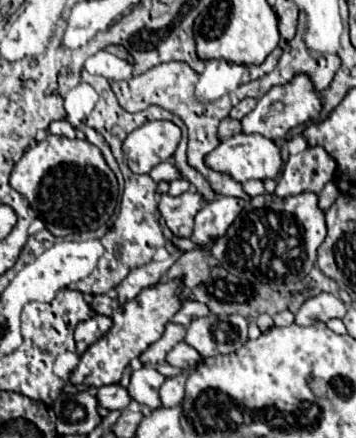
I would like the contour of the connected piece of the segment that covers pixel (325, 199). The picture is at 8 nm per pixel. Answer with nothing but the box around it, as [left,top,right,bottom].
[319,181,339,209]

